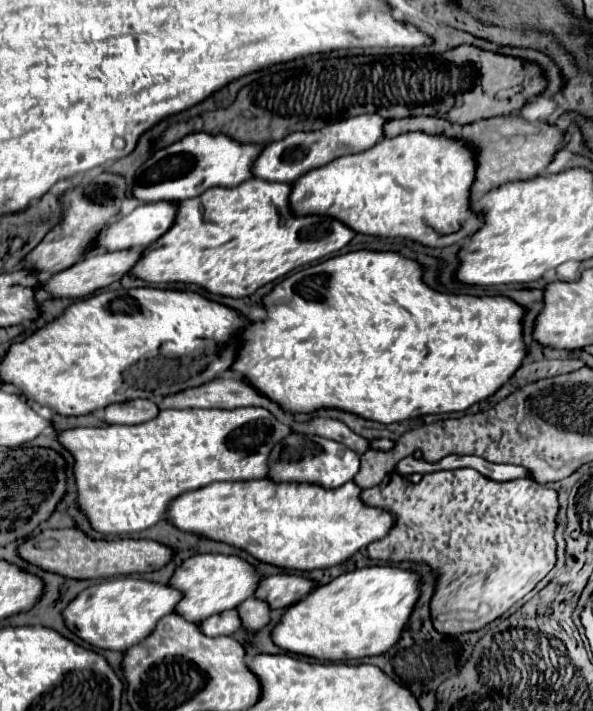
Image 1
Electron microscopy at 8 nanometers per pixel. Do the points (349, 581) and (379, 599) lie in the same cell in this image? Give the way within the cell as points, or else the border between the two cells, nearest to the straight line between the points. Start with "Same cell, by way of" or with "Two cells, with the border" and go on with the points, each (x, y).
Same cell, by way of (363, 594)

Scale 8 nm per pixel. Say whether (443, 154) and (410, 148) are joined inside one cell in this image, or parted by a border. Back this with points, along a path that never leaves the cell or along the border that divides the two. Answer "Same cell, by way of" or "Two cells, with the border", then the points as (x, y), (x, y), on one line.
Same cell, by way of (427, 149)

